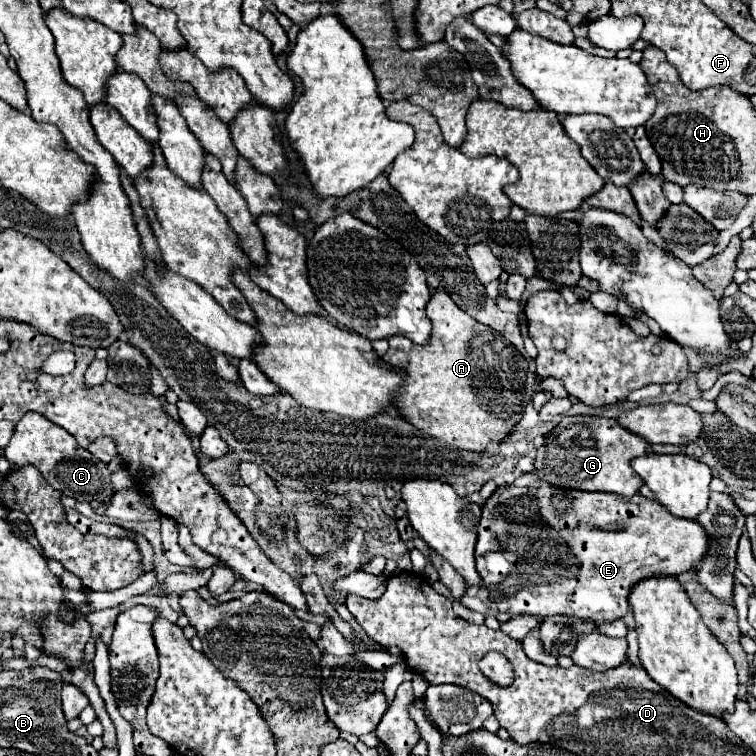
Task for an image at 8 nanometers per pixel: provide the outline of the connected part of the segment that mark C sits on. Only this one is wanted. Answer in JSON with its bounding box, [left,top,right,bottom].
[5,413,115,503]

